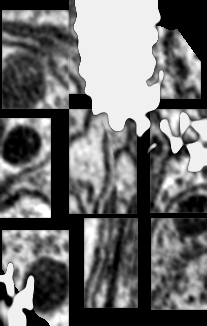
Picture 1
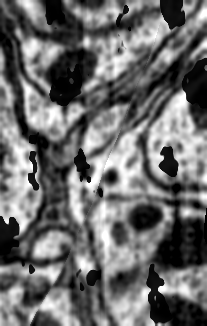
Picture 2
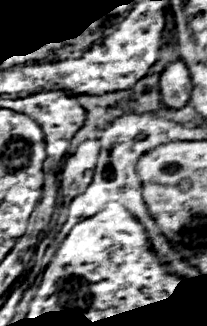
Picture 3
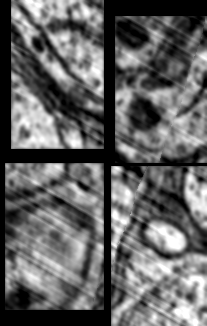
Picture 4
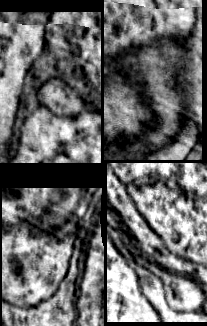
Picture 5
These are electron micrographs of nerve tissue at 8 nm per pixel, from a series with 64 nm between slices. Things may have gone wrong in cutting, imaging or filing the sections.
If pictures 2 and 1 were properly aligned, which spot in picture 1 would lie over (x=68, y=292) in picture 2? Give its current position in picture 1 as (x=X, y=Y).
(x=57, y=43)

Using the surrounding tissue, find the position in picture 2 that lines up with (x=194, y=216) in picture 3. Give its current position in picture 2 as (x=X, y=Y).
(x=175, y=245)

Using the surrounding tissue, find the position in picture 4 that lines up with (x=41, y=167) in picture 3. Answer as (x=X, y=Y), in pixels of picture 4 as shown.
(x=124, y=134)

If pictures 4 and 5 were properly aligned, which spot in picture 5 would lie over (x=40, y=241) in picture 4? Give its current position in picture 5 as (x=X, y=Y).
(x=160, y=76)

